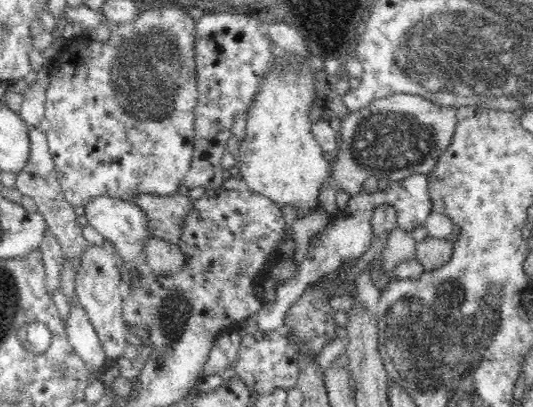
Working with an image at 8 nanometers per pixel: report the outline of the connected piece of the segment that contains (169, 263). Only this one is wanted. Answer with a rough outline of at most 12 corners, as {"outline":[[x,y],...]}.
{"outline":[[147,238],[145,257],[153,274],[183,268],[179,245]]}

